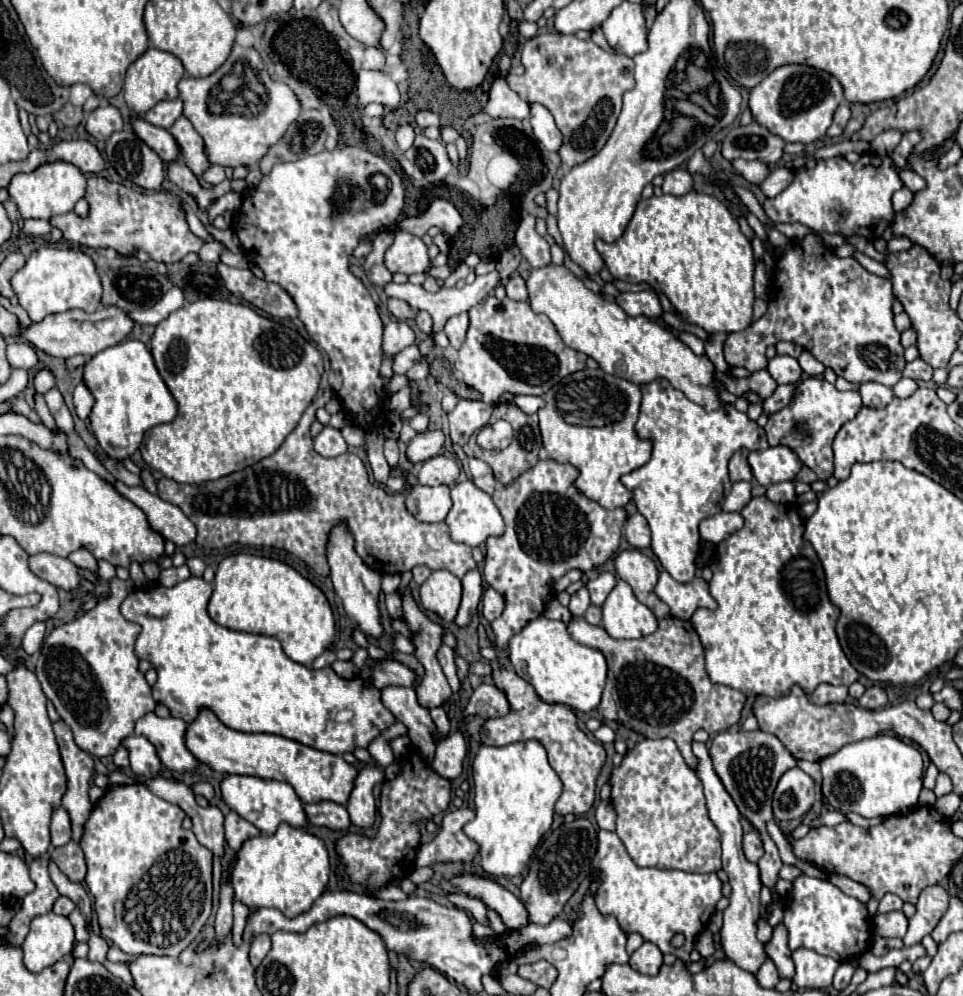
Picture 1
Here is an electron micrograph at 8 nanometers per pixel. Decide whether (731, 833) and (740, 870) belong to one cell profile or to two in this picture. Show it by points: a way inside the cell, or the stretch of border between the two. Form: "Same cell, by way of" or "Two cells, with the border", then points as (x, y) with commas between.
Same cell, by way of (734, 852)

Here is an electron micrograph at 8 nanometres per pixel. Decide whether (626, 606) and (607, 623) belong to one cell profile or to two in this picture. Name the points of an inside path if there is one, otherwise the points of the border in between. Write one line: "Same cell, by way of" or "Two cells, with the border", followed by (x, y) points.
Same cell, by way of (617, 616)

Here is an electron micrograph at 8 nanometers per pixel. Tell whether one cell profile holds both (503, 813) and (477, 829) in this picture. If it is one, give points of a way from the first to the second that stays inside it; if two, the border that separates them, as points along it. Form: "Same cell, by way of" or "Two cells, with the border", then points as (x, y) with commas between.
Same cell, by way of (477, 827)

